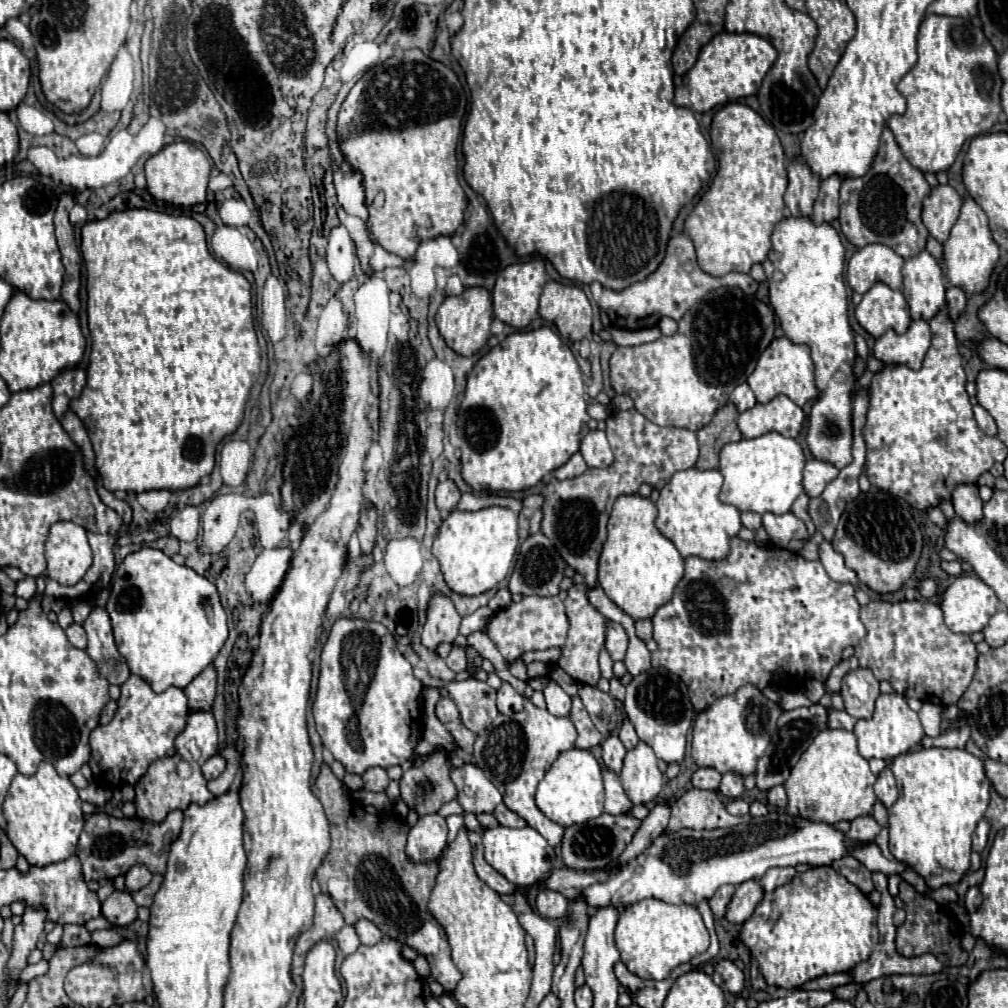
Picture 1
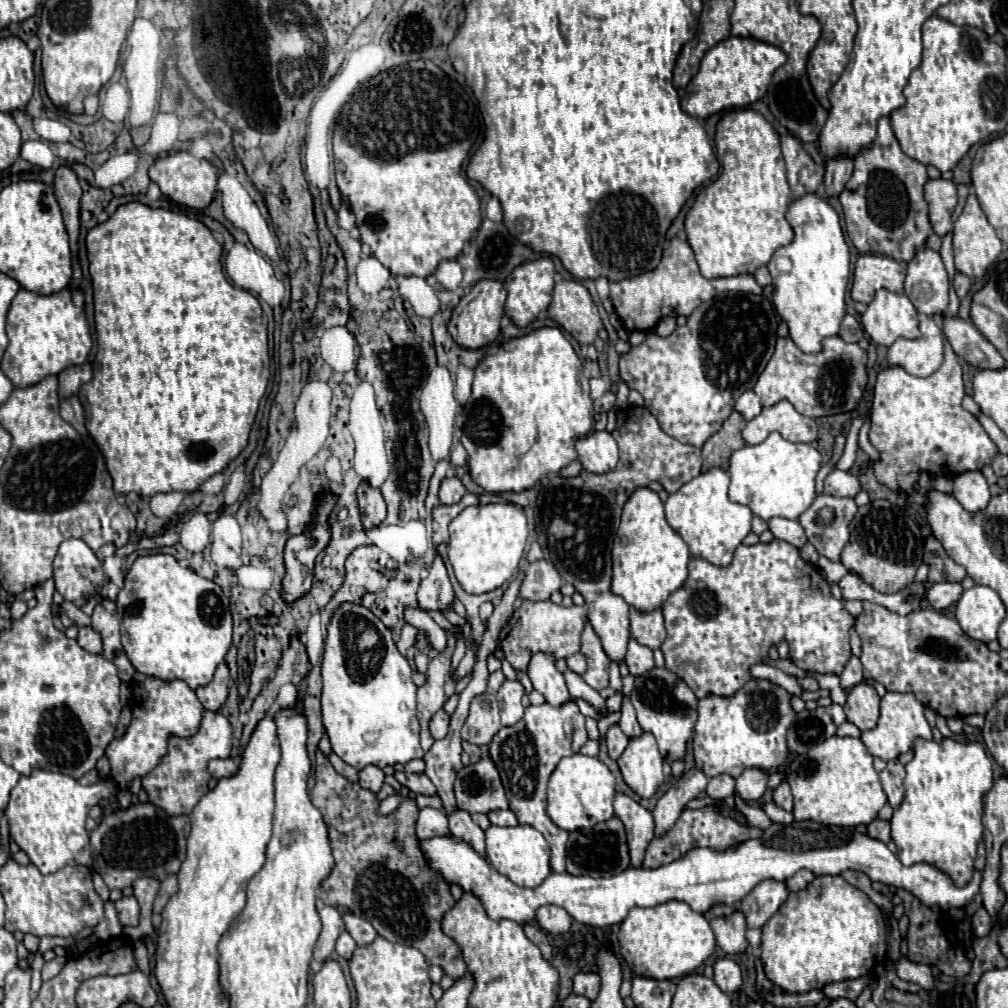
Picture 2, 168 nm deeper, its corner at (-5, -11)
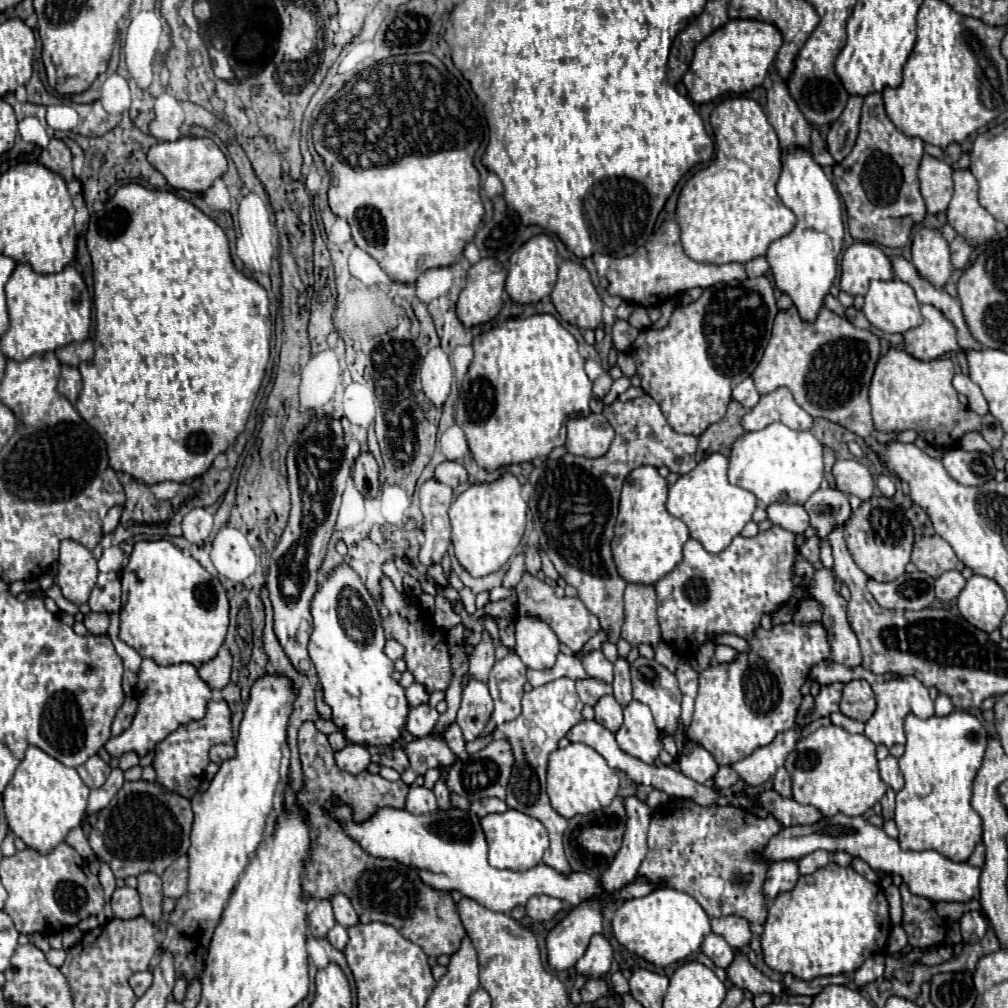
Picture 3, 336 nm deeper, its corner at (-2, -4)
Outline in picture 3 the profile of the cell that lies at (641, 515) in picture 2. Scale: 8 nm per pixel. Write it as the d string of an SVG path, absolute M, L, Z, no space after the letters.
M641 465L627 475L621 491L615 537L611 541L617 571L627 583L655 585L683 559L681 551L689 539L689 529L681 519L667 511L665 501L667 479L661 477L653 465Z

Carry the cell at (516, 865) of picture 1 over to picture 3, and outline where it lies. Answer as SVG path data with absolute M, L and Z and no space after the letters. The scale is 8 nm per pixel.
M517 809L491 813L481 819L481 825L489 845L489 863L491 867L497 867L497 869L515 869L515 871L531 869L541 863L541 857L549 847L549 837L543 823Z

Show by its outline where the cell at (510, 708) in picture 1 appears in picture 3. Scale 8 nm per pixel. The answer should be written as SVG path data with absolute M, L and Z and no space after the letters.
M509 653L507 657L499 659L489 674L489 691L495 705L491 723L497 727L505 721L511 721L521 715L521 697L523 697L523 685L525 679L525 665L521 663L517 653Z

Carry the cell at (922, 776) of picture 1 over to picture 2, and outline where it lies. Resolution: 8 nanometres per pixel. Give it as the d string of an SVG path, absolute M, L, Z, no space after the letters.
M948 738L942 744L934 740L916 740L914 760L906 764L906 796L890 820L900 862L904 866L926 862L948 874L956 886L968 884L984 830L984 796L992 786L992 760L982 744L960 744Z

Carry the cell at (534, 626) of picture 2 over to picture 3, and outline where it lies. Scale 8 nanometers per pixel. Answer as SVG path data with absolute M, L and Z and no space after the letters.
M527 571L523 573L523 577L521 577L521 581L517 583L515 589L517 589L517 595L519 595L517 611L519 611L521 615L529 613L529 615L537 615L537 617L545 619L545 621L551 625L551 629L555 631L555 635L559 637L559 641L565 643L573 653L581 651L581 647L583 647L593 635L597 635L597 631L601 629L599 619L583 605L583 601L581 601L579 597L573 597L573 599L561 597L561 599L557 599L551 585L539 581L535 575L529 575Z

